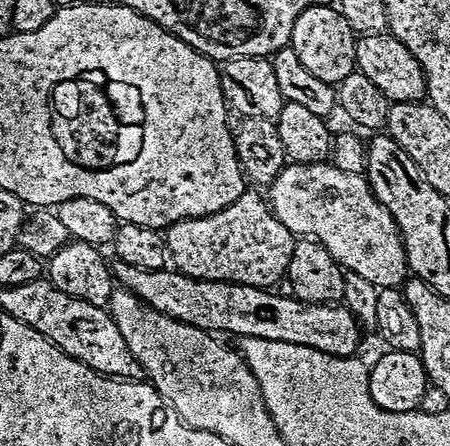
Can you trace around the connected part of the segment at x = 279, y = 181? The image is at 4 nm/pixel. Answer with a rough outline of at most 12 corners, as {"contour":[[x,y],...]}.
{"contour":[[288,162],[269,204],[375,287],[409,278],[366,174]]}

